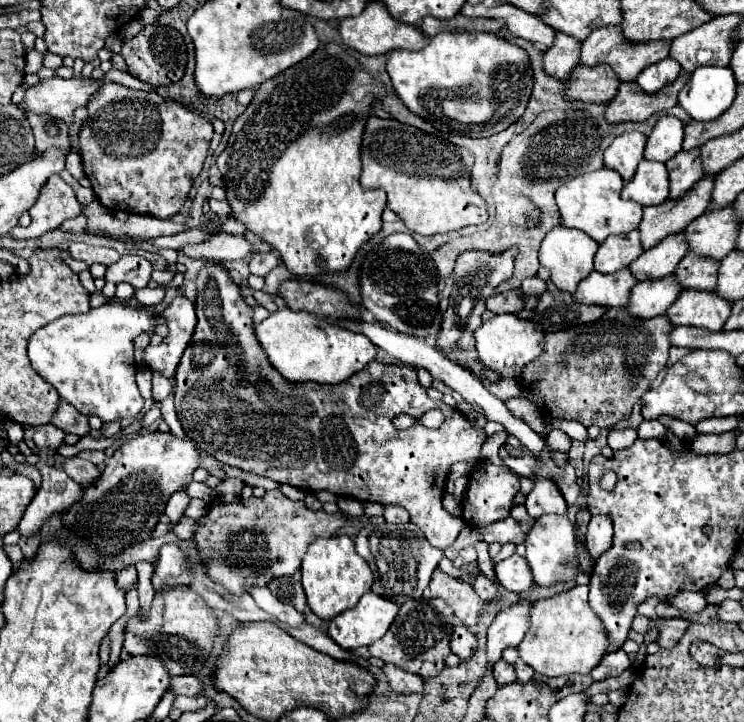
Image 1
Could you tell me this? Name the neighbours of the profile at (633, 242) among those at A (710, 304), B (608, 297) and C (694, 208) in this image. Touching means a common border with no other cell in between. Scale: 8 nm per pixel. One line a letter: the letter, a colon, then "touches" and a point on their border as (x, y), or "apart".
A: apart
B: touches (610, 273)
C: touches (640, 240)

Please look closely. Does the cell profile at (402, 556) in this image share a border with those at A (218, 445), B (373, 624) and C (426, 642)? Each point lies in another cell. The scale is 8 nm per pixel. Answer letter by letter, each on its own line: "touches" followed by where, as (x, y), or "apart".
A: touches (424, 536)
B: touches (384, 598)
C: touches (410, 599)

